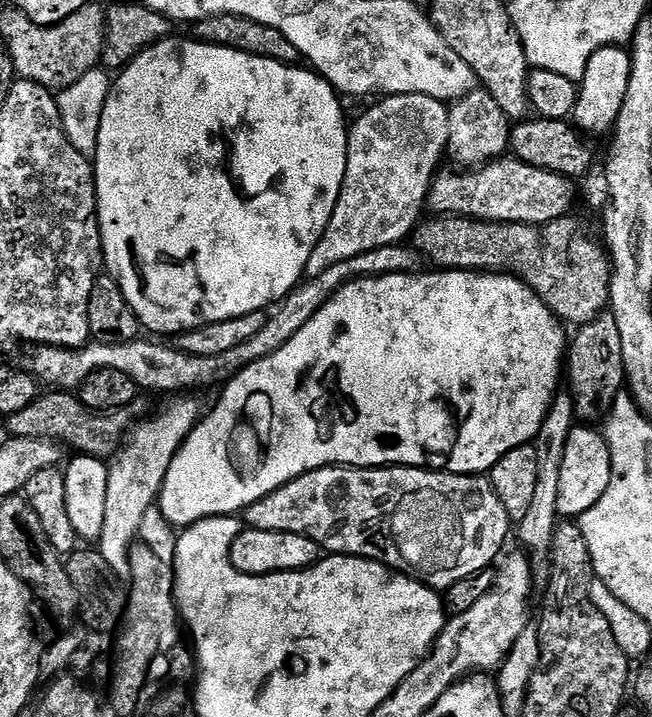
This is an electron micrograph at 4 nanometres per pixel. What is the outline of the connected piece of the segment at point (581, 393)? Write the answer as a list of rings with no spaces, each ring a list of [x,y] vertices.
[[[601,314],[594,320],[575,329],[576,337],[566,348],[566,376],[572,387],[572,400],[576,403],[576,412],[581,421],[592,422],[596,415],[611,408],[625,383],[622,356],[622,343],[618,334],[618,325],[610,314]]]

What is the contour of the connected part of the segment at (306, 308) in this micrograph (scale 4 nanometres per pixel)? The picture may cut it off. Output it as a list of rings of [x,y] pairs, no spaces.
[[[403,243],[398,244],[387,244],[386,246],[382,246],[381,248],[375,248],[374,250],[370,250],[369,252],[363,252],[362,254],[358,254],[354,258],[350,258],[349,260],[343,260],[342,262],[338,262],[337,264],[329,264],[326,267],[323,267],[319,272],[321,272],[318,276],[312,276],[305,279],[303,282],[296,285],[295,288],[292,289],[291,292],[288,293],[287,296],[284,297],[283,300],[279,301],[278,307],[269,315],[268,321],[266,322],[266,326],[262,326],[262,330],[258,330],[258,334],[254,334],[254,338],[250,338],[250,342],[242,342],[242,346],[234,346],[234,350],[226,350],[226,354],[214,354],[213,356],[195,356],[194,354],[186,354],[185,352],[180,351],[179,348],[175,346],[169,346],[167,348],[164,344],[155,344],[152,340],[144,340],[145,338],[137,338],[135,340],[131,340],[130,342],[126,342],[125,344],[116,344],[116,370],[118,370],[118,374],[126,374],[126,378],[130,378],[136,384],[137,389],[143,390],[144,388],[148,392],[176,392],[172,394],[178,394],[187,390],[192,390],[188,388],[212,388],[217,384],[217,386],[223,386],[228,383],[228,381],[234,379],[236,377],[237,372],[241,372],[242,369],[250,367],[254,362],[258,362],[262,358],[266,358],[270,354],[274,354],[277,352],[282,346],[286,344],[286,342],[290,342],[290,338],[294,338],[294,334],[298,334],[298,330],[302,330],[302,326],[306,326],[306,322],[310,322],[310,318],[314,318],[314,314],[318,314],[318,310],[322,310],[322,306],[324,305],[329,298],[337,292],[343,284],[351,284],[353,280],[362,280],[365,276],[385,276],[386,274],[402,274],[403,272],[411,272],[415,273],[417,271],[416,268],[419,264],[422,264],[422,256],[419,251],[415,247],[412,248],[404,248],[405,245]]]

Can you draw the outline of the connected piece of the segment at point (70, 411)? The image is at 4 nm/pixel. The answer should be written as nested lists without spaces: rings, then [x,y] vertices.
[[[48,390],[37,395],[34,402],[30,402],[13,416],[7,417],[6,427],[16,438],[54,440],[64,446],[69,444],[70,447],[76,448],[72,450],[85,456],[108,458],[117,451],[116,439],[120,436],[120,428],[114,421],[107,420],[104,416],[107,415],[93,414],[85,408],[71,391]]]

